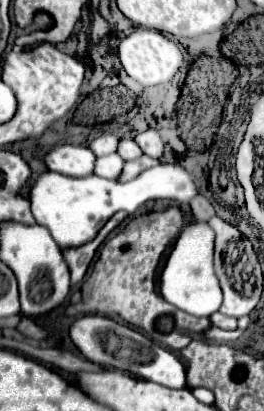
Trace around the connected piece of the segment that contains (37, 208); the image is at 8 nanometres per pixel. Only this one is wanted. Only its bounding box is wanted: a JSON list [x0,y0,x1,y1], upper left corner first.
[31,163,197,249]

